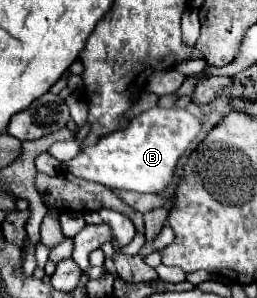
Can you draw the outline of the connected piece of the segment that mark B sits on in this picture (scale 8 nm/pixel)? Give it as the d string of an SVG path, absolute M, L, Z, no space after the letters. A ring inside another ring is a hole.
M154 107L134 117L124 129L100 137L94 145L82 145L80 153L62 163L60 169L86 181L102 183L112 189L138 193L160 193L172 181L174 167L186 145L200 133L200 121L186 109Z

